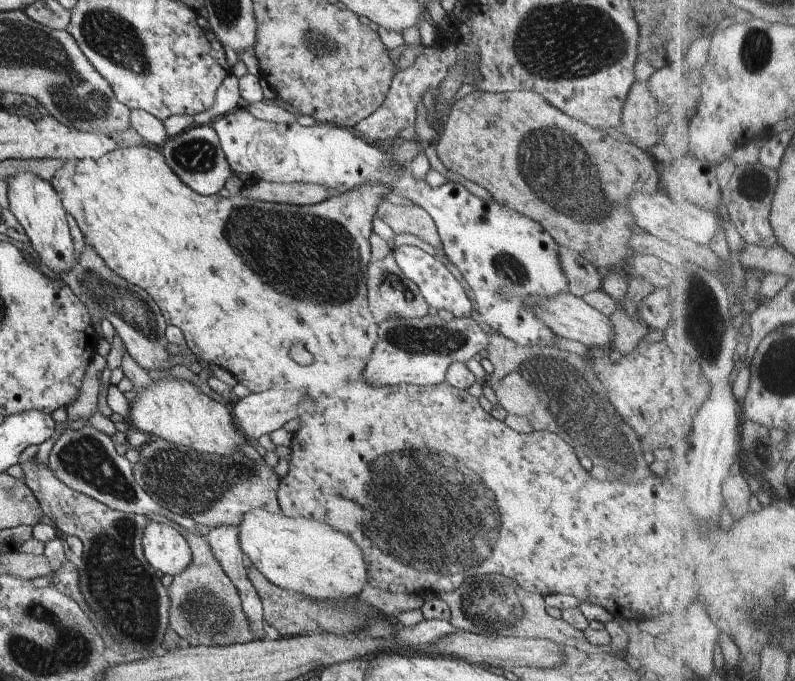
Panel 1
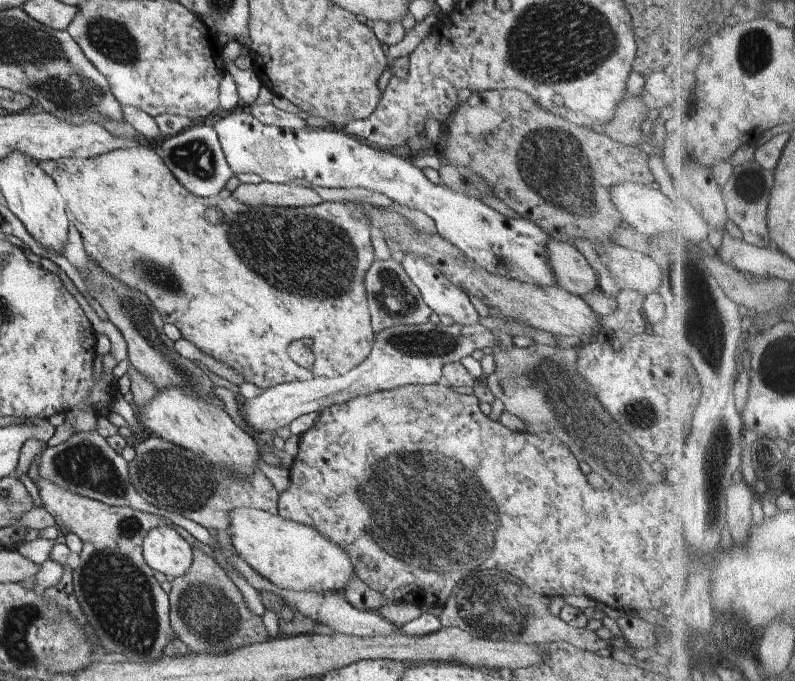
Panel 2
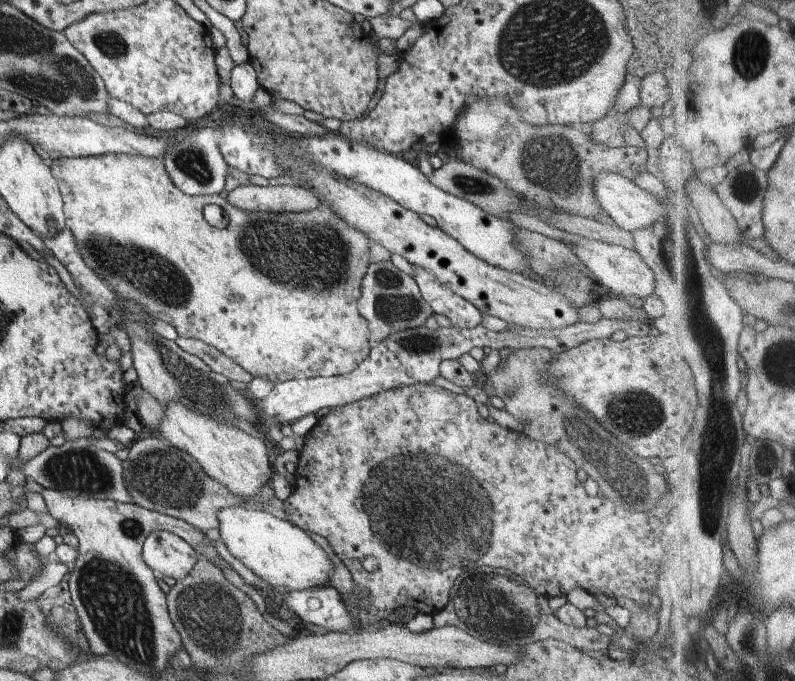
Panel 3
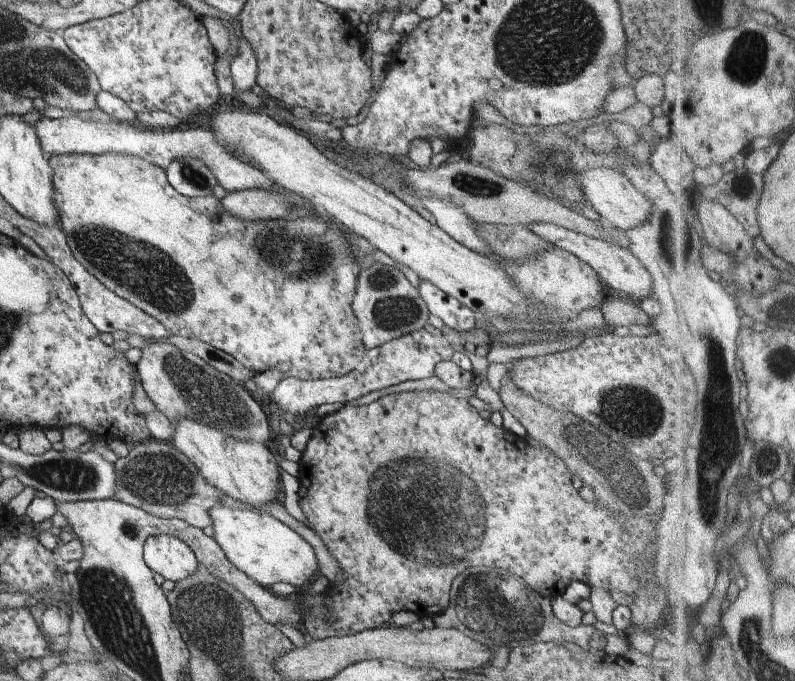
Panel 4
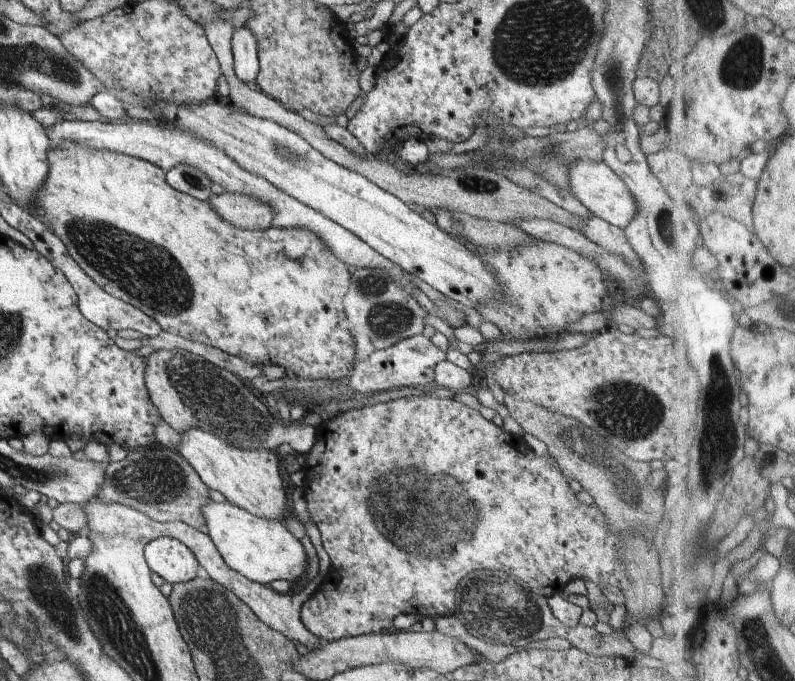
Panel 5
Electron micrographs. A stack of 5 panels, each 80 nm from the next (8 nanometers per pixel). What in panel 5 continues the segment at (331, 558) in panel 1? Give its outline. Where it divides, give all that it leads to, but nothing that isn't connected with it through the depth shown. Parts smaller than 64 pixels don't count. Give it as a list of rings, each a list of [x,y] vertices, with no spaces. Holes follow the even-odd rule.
[[[208,501],[201,508],[201,513],[208,528],[207,535],[226,564],[251,581],[269,586],[274,580],[286,580],[295,584],[306,574],[306,551],[284,523],[261,519],[228,501]]]

